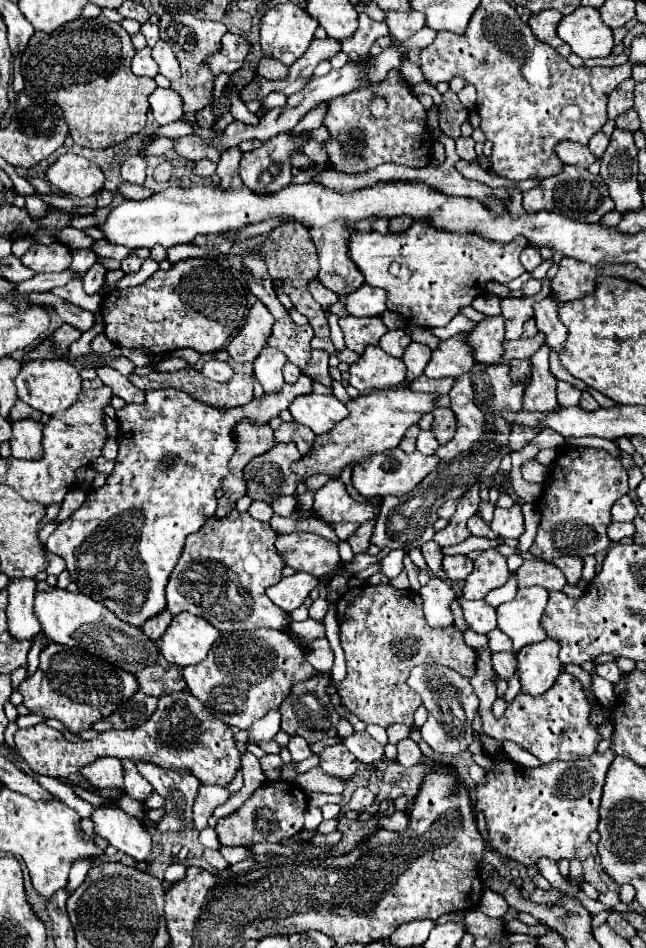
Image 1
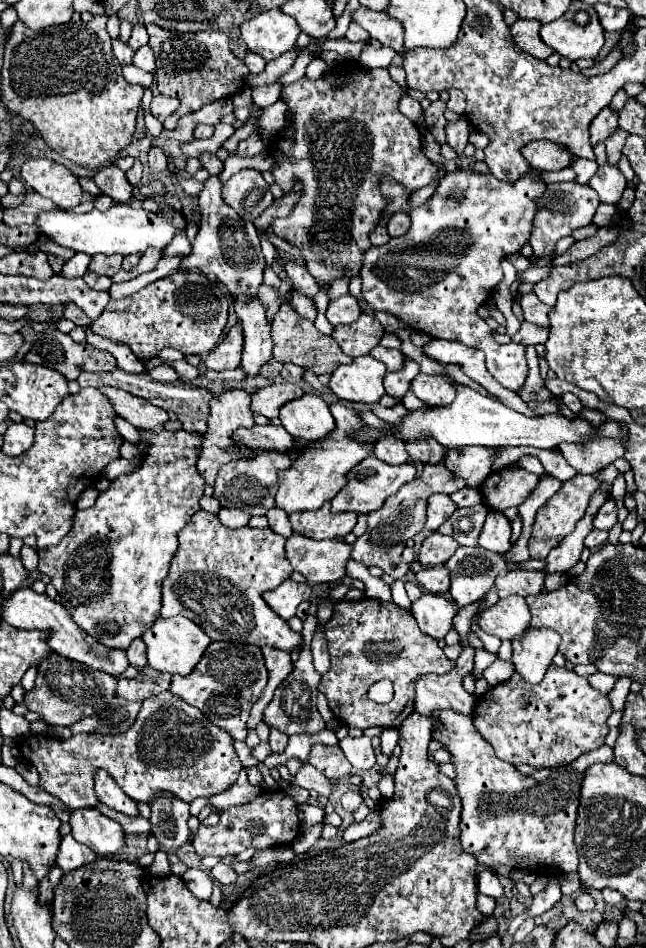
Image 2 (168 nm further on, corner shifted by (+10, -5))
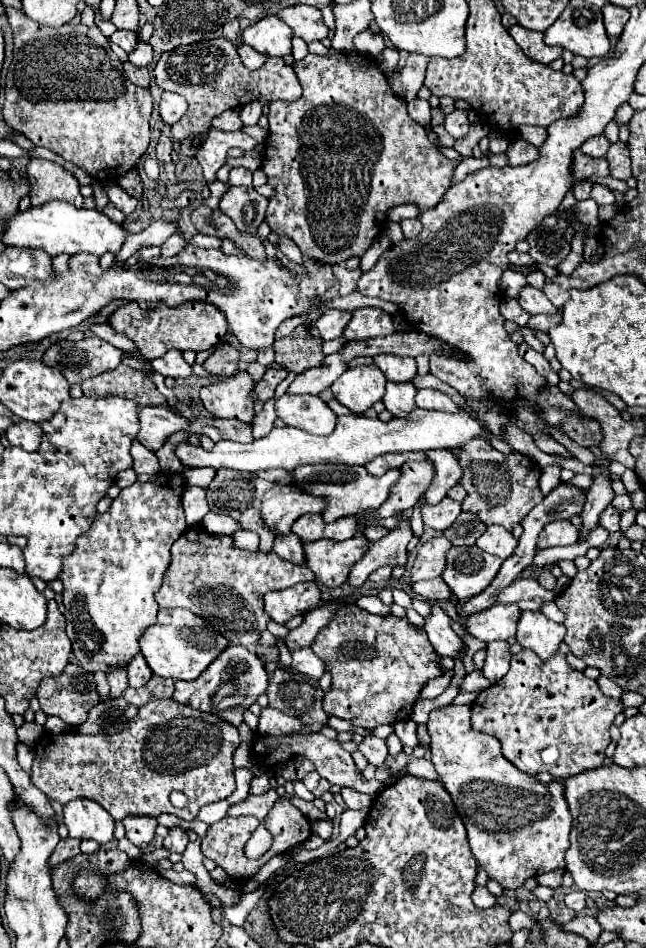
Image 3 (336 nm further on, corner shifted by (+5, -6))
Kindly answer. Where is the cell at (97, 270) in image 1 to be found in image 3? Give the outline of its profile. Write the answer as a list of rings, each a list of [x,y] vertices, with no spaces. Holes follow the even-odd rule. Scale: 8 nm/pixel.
[[[159,218],[155,220],[149,228],[137,232],[137,234],[131,234],[121,252],[115,256],[115,264],[123,264],[127,258],[131,258],[137,250],[141,248],[147,248],[147,246],[161,246],[177,228],[177,222],[175,220],[167,220],[167,218]]]

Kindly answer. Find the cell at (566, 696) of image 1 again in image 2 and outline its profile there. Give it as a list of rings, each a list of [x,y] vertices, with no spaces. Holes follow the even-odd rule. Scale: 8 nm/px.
[[[550,665],[540,685],[530,685],[520,679],[520,675],[512,675],[508,681],[492,687],[488,693],[480,695],[472,713],[474,727],[482,733],[482,737],[494,747],[496,757],[502,761],[508,761],[512,765],[528,763],[536,769],[552,769],[560,765],[568,765],[576,761],[584,751],[592,751],[602,747],[606,735],[608,735],[608,717],[612,713],[610,699],[602,695],[600,691],[592,689],[586,677],[576,675],[574,671],[566,667]]]

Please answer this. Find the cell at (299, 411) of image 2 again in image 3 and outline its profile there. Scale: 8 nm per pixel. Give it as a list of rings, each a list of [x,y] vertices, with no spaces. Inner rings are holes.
[[[283,396],[277,400],[277,416],[287,426],[325,436],[335,428],[335,412],[319,396]]]

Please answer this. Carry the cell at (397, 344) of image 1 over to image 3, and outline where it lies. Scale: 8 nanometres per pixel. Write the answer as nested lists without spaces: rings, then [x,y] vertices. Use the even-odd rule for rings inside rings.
[[[379,354],[373,360],[383,370],[383,374],[387,376],[389,382],[409,382],[417,376],[417,364],[415,364],[413,358]]]

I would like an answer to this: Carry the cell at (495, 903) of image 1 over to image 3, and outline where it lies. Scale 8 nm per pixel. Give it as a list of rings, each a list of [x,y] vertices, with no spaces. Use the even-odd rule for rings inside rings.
[[[477,886],[477,888],[475,888],[475,892],[473,892],[473,904],[475,904],[477,908],[487,910],[487,908],[493,908],[493,906],[497,904],[497,900],[495,900],[495,896],[493,896],[487,888]]]

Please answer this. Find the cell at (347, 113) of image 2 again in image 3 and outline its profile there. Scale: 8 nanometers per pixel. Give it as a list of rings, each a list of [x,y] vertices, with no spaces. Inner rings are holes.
[[[335,52],[333,54],[325,54],[325,56],[317,56],[317,54],[307,54],[303,60],[293,64],[297,78],[303,86],[303,94],[299,100],[295,102],[287,102],[287,100],[277,100],[269,106],[269,136],[265,140],[265,152],[263,152],[263,172],[269,178],[269,184],[275,186],[275,196],[269,198],[269,206],[267,206],[267,216],[265,222],[269,224],[271,232],[279,234],[279,236],[289,236],[291,240],[295,240],[295,244],[301,248],[301,252],[317,262],[323,264],[343,264],[345,260],[357,256],[361,258],[369,246],[373,244],[373,240],[377,238],[377,234],[381,234],[381,230],[385,228],[385,214],[389,208],[399,206],[399,204],[407,204],[413,202],[419,208],[419,214],[425,212],[429,208],[437,205],[437,202],[443,198],[443,194],[447,192],[447,188],[451,186],[451,178],[453,172],[457,168],[459,162],[453,162],[449,158],[445,158],[435,146],[433,142],[427,138],[427,132],[423,126],[419,126],[409,114],[407,114],[407,106],[405,102],[393,94],[393,90],[389,88],[387,78],[381,74],[381,70],[377,68],[375,60],[357,52],[349,52],[349,54],[341,54]]]

